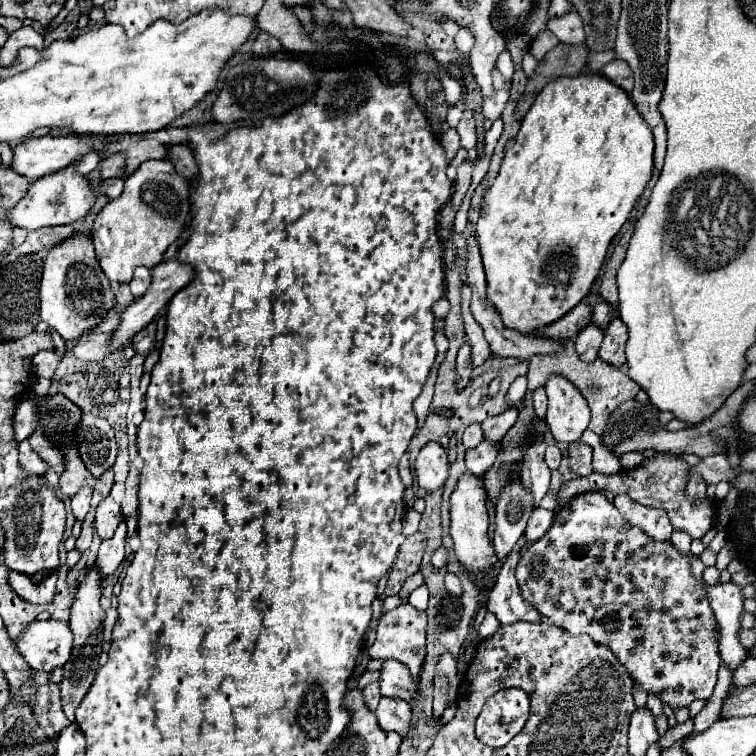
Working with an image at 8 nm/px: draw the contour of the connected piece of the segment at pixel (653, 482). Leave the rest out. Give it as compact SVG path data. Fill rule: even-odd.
M655 453L653 457L645 459L645 463L637 469L627 469L617 475L601 475L601 473L591 473L587 477L577 477L573 481L567 481L561 485L557 493L557 509L565 507L575 495L581 495L585 491L599 491L599 493L609 493L609 495L629 495L633 501L657 509L665 509L673 527L689 533L693 539L701 539L715 523L715 507L713 501L705 499L703 503L691 503L685 497L685 461L665 455L665 453Z

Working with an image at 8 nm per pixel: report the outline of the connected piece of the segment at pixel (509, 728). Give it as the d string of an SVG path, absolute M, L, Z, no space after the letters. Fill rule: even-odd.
M515 687L501 689L483 705L477 717L477 737L489 747L503 747L523 729L527 717L527 695Z

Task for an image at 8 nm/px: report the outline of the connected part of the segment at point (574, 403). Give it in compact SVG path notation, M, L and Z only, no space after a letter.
M549 375L545 383L549 397L547 423L557 441L579 441L581 433L589 425L589 407L579 389L565 377Z

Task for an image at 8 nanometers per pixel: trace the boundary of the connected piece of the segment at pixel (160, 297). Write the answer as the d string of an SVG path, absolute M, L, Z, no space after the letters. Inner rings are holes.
M169 259L165 263L159 263L151 269L153 273L153 281L149 285L149 289L145 291L145 295L135 297L131 305L127 305L123 311L119 311L119 323L113 329L113 337L109 339L109 349L111 351L119 351L123 347L129 345L129 341L133 341L133 337L163 309L163 305L173 297L173 293L177 293L179 289L183 289L191 279L193 279L193 269L191 265L183 265L177 259Z

